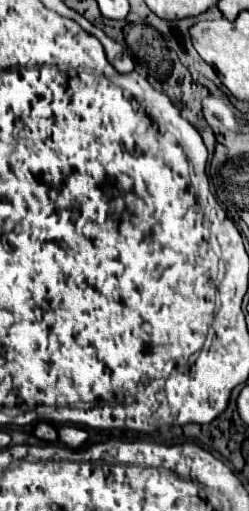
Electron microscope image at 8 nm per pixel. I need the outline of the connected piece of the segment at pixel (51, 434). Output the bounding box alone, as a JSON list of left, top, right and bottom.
[33,422,57,442]

